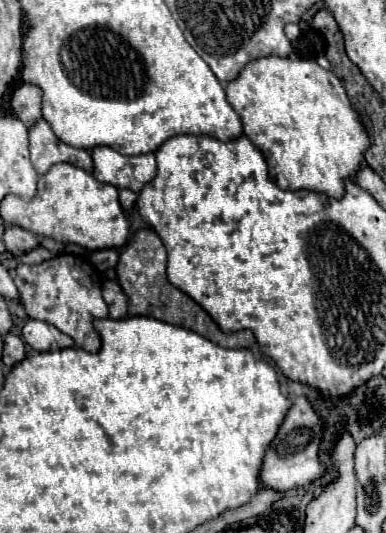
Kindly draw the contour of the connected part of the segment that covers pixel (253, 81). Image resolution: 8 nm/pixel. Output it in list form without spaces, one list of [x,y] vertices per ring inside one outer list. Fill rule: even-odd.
[[[263,57],[249,63],[235,81],[227,85],[227,101],[243,123],[243,135],[263,153],[271,181],[281,189],[307,189],[341,199],[345,181],[353,179],[369,149],[369,135],[351,107],[343,83],[333,71],[325,71],[313,59]]]

